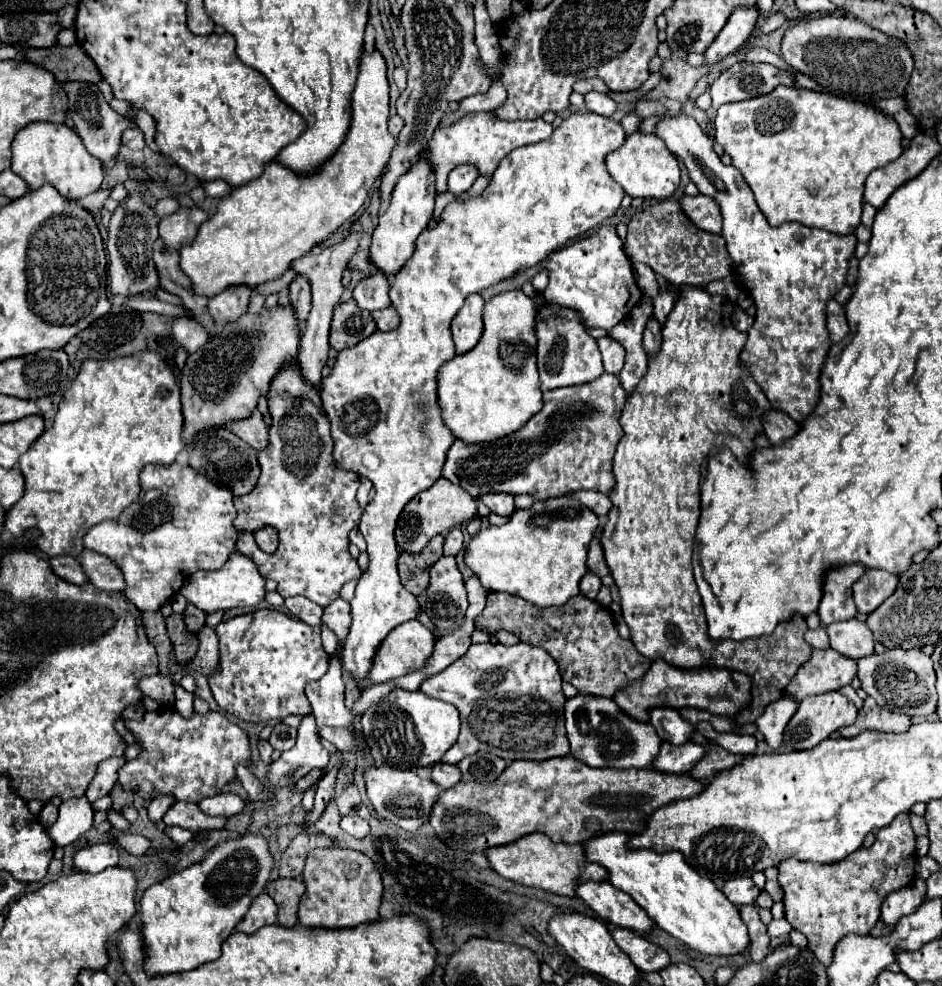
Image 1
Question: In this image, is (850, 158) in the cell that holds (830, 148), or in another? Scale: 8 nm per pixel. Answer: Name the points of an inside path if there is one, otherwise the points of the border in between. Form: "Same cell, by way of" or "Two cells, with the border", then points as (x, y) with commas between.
Same cell, by way of (852, 149)

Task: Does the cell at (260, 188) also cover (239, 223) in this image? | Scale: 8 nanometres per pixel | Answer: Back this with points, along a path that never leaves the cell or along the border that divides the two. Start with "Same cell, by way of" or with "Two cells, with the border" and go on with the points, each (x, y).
Same cell, by way of (251, 189)

